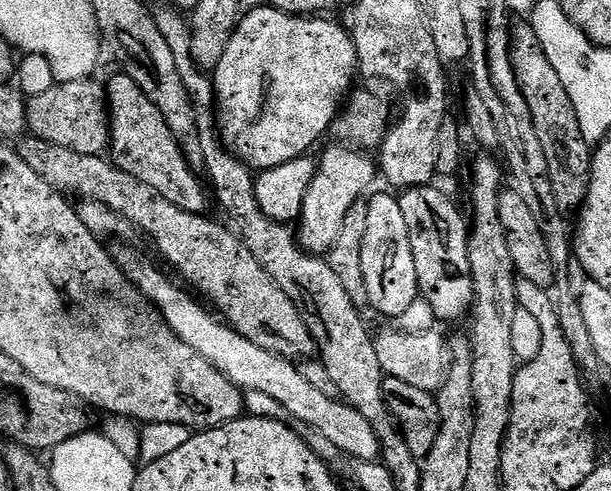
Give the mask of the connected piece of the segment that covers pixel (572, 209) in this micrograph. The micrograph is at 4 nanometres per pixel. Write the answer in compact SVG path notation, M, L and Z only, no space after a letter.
M531 22L517 23L520 24L511 28L514 73L518 77L522 97L526 97L526 106L530 108L534 133L538 133L538 142L541 143L542 153L546 156L546 169L550 169L554 202L565 217L572 217L583 204L584 194L588 191L588 183L592 179L594 147L586 141L586 137L582 137L582 125L578 125L578 113L574 113L570 93L566 93L566 85L562 85L554 65L550 65L550 57L546 57L546 49L542 49L538 33L534 33Z

